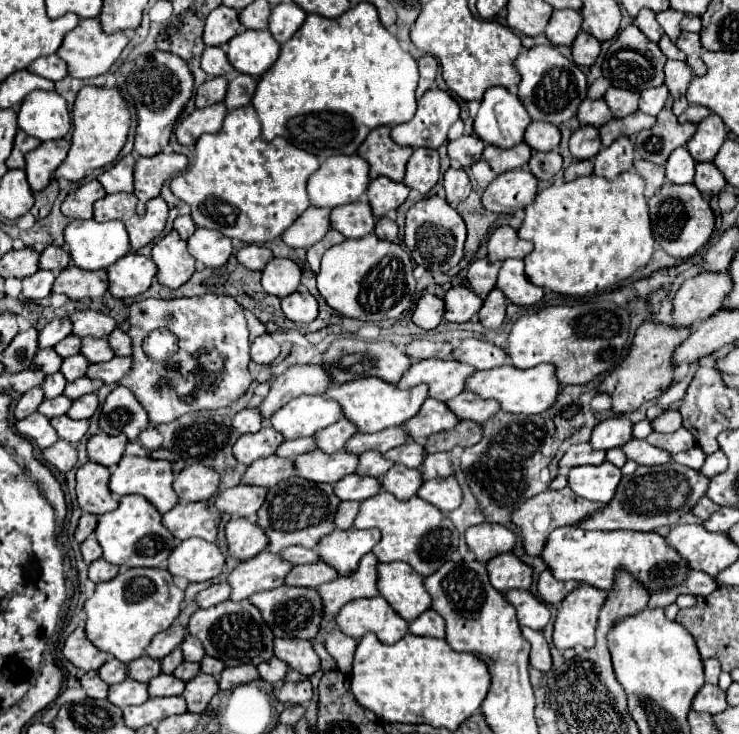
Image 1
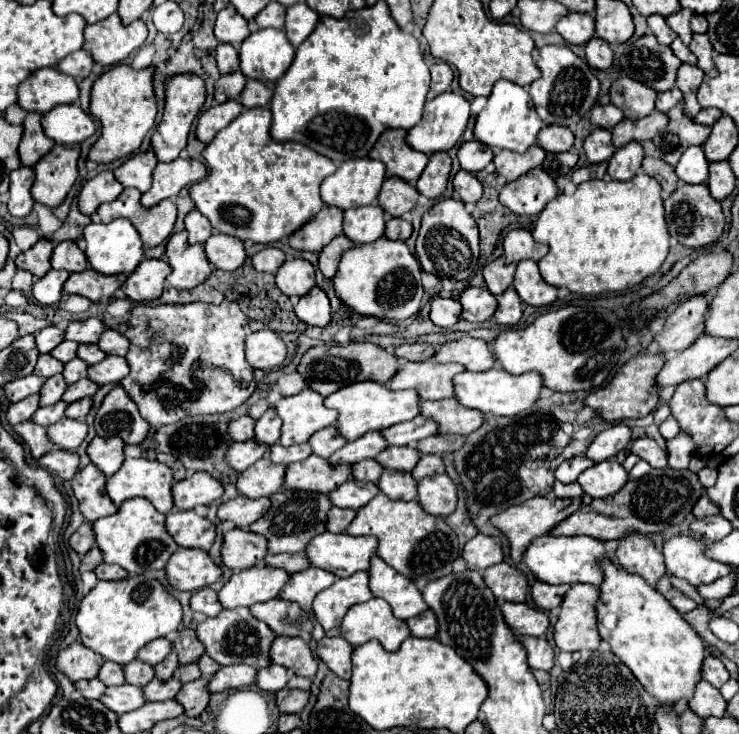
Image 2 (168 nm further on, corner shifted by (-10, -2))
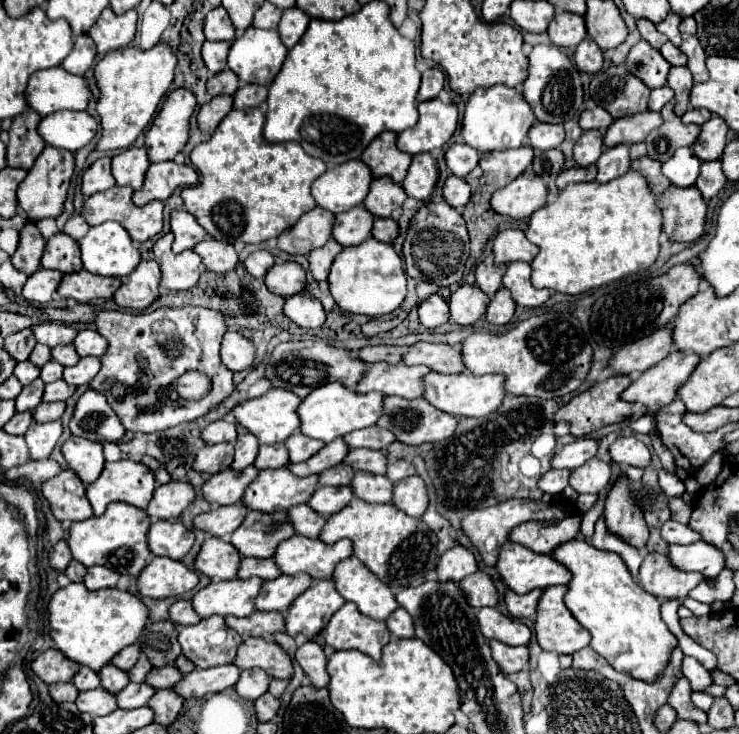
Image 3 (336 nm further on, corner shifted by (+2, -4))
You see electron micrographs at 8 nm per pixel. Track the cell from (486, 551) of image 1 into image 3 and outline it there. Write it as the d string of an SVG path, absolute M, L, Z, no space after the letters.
M454 545L452 549L448 549L446 553L440 555L440 561L436 565L436 573L440 581L460 581L472 573L478 571L478 563L472 555L472 551L468 551L462 545Z

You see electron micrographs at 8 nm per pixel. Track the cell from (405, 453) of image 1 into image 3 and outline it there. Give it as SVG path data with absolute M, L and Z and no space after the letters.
M352 449L348 451L348 457L342 461L344 465L352 465L356 471L368 471L376 475L386 473L386 453L384 451L372 451L372 449Z

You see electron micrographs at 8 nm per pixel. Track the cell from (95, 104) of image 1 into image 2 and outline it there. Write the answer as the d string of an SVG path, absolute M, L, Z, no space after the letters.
M116 65L108 69L104 75L96 79L92 85L92 99L90 99L90 113L100 121L100 137L90 147L88 161L98 165L108 165L116 159L130 157L150 131L156 119L156 99L152 91L152 71L140 69L134 71L128 65Z

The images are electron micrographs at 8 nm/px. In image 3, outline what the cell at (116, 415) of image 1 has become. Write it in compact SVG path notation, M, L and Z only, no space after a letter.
M94 389L80 395L68 427L72 435L98 443L118 441L124 435L124 427L108 405L106 397Z

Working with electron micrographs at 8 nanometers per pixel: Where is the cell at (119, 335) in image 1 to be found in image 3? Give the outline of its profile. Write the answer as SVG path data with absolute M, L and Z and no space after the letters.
M80 331L80 333L76 335L74 347L76 347L76 353L78 353L80 357L86 357L86 355L102 357L102 355L106 353L108 343L104 341L104 337L100 337L98 331Z

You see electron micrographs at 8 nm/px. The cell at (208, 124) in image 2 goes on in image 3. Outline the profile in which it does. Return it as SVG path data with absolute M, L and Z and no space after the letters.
M218 95L212 101L208 101L206 105L202 105L202 109L198 111L200 131L212 135L216 131L218 123L224 119L224 115L228 115L230 109L232 109L232 97L230 95Z

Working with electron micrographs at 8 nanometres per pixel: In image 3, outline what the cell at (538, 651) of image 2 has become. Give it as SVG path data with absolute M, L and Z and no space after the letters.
M488 641L492 659L498 663L502 673L518 673L528 665L528 647L508 647L500 641Z

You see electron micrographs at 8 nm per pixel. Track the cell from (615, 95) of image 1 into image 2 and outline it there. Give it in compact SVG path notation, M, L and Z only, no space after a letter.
M620 77L610 87L610 101L622 109L626 119L642 119L652 113L656 95L656 91L630 77Z

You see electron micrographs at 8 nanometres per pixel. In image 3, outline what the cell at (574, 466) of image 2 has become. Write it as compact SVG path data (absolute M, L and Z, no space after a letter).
M550 469L548 473L544 473L538 479L538 489L542 493L550 493L550 495L560 495L564 491L564 487L568 485L568 469Z

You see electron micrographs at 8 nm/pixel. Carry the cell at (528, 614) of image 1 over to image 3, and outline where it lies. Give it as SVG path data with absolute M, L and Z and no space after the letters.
M478 609L476 621L486 639L498 639L506 645L528 645L530 641L530 629L522 621L502 615L498 609Z

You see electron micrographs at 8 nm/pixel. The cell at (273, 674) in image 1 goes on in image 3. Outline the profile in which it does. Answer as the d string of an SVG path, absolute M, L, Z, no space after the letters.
M248 669L240 673L240 679L234 685L234 689L242 699L256 701L268 691L268 685L270 685L270 677L262 669Z

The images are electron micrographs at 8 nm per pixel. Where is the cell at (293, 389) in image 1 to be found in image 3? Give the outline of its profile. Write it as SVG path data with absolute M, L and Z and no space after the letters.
M244 433L236 439L236 453L234 453L234 461L232 461L232 469L234 471L242 471L248 465L254 463L258 453L258 441L256 437L252 437L252 433Z

